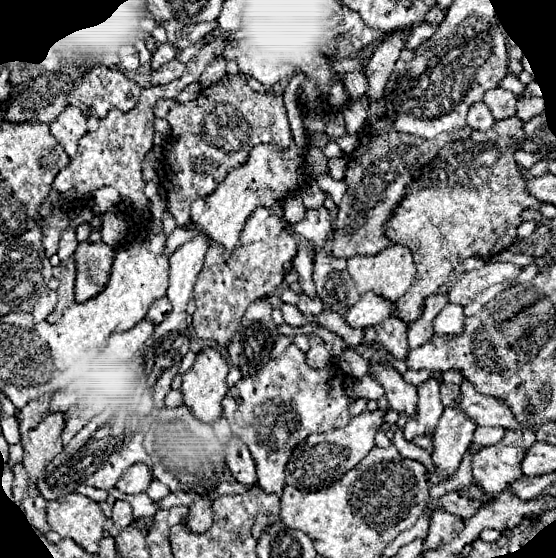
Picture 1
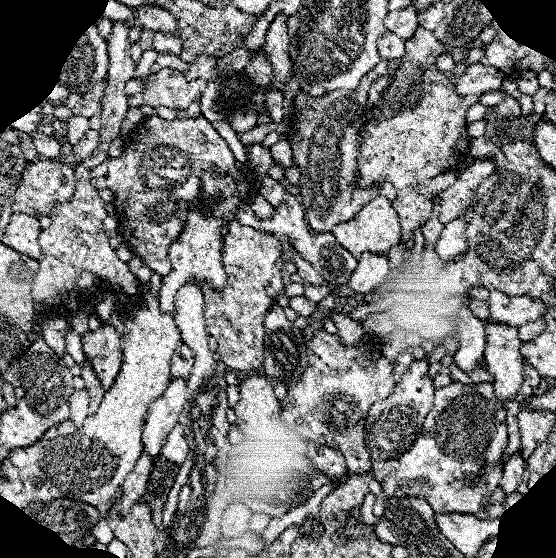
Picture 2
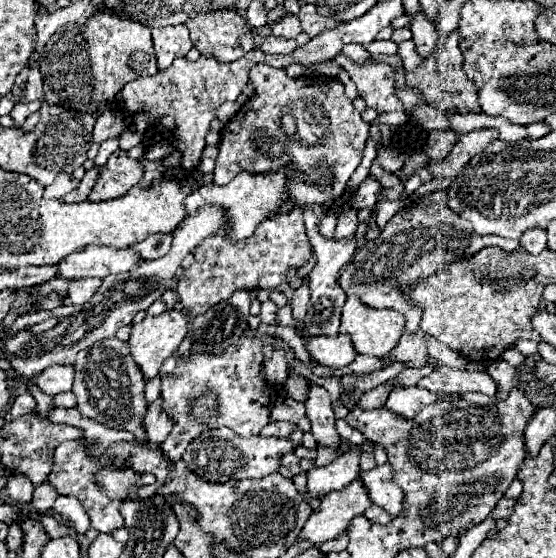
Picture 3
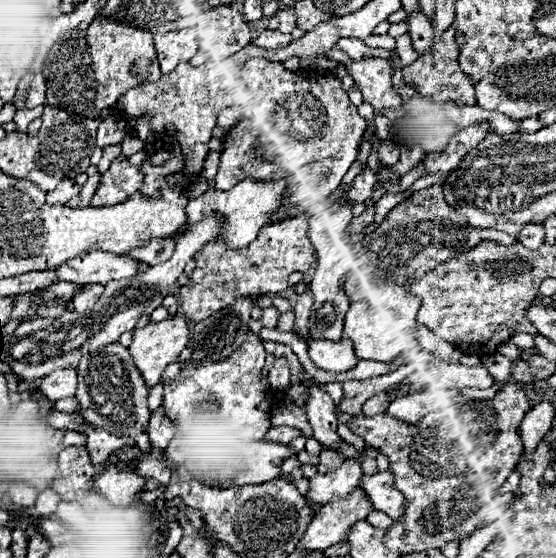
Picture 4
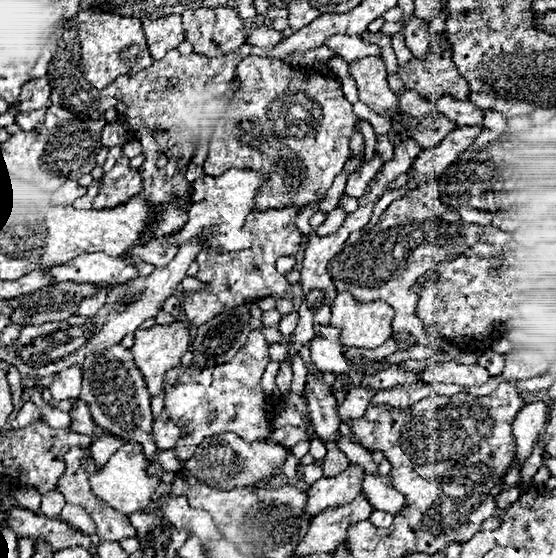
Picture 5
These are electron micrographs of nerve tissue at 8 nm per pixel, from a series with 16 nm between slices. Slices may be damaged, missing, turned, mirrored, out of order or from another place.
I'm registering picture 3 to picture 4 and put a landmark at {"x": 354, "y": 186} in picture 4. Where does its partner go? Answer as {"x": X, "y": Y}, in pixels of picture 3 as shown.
{"x": 357, "y": 192}

